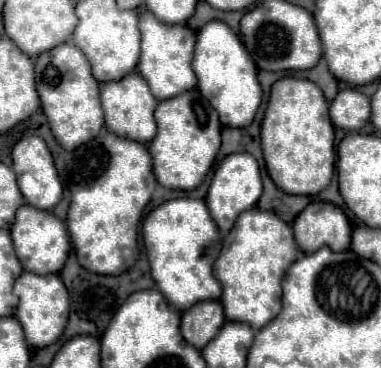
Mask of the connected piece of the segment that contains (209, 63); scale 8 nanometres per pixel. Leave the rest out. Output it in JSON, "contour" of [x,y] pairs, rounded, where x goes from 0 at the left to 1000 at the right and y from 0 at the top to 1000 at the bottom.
{"contour":[[[554,54],[522,82],[507,147],[507,190],[517,201],[522,217],[517,234],[528,255],[554,277],[554,288],[564,288],[585,342],[612,348],[659,342],[685,288],[690,245],[675,217],[669,168],[659,168],[659,152],[648,147],[648,130],[638,125],[633,103],[591,60]]]}

